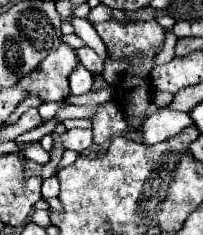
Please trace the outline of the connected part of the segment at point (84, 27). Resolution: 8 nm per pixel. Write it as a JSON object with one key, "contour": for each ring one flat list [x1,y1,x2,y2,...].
{"contour":[[74,18,74,26,76,26,76,34,78,34,90,48,94,48,96,54,98,54,102,60,108,60,106,44,104,44,102,38,96,34,94,26,92,26,88,20,82,20,82,18]]}

